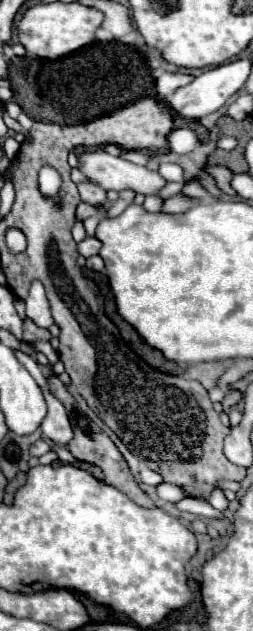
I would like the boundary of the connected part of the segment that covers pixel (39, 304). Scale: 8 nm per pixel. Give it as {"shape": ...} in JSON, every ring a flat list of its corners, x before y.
{"shape":[[34,281,32,287,30,287,30,293,26,297,26,317,42,327,42,329,48,329,54,321,52,321,52,313,48,309,48,299,46,299,46,293,44,293,44,287]]}

